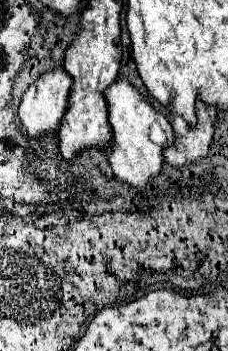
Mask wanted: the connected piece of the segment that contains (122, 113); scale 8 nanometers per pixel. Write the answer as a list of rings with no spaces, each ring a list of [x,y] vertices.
[[[117,77],[107,89],[105,89],[105,101],[107,101],[107,113],[109,113],[109,125],[111,125],[111,133],[113,139],[109,143],[107,155],[109,155],[109,165],[113,169],[113,173],[117,175],[117,179],[137,187],[139,191],[143,187],[147,187],[147,183],[161,173],[163,167],[163,147],[155,145],[149,139],[149,129],[151,125],[157,121],[161,125],[161,129],[167,135],[173,135],[173,129],[167,121],[167,117],[157,111],[125,77]]]

